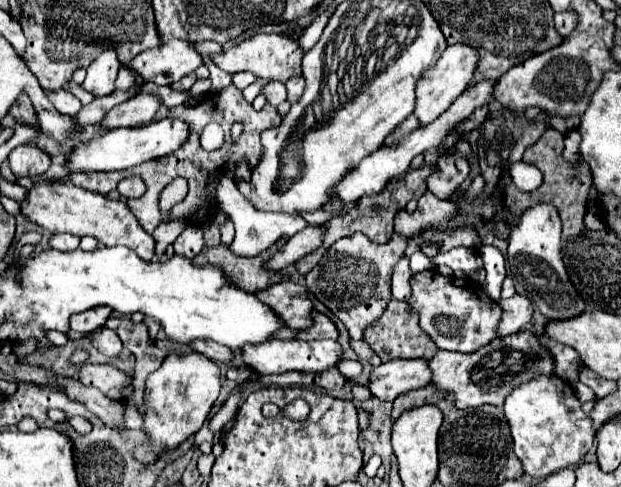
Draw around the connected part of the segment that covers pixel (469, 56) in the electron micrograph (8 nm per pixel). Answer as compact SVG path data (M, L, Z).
M447 46L441 58L437 60L437 64L419 78L415 88L417 102L415 102L413 114L417 116L421 126L427 126L435 118L439 118L451 106L451 102L459 94L463 94L467 82L471 80L471 72L475 72L475 62L479 62L479 58L475 58L475 50L471 50L469 46Z

